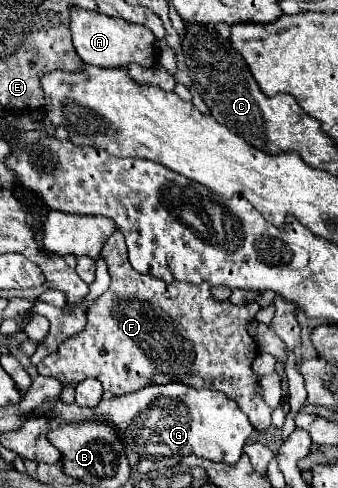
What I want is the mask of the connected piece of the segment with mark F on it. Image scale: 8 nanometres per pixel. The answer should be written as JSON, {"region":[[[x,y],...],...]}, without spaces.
{"region":[[[118,230],[104,242],[102,250],[106,252],[108,274],[112,278],[110,288],[88,308],[88,324],[86,328],[60,344],[60,350],[48,354],[36,368],[42,376],[52,376],[66,384],[78,384],[86,378],[98,378],[104,390],[114,396],[122,396],[150,382],[182,382],[194,388],[210,388],[224,392],[228,398],[238,402],[238,406],[246,412],[250,424],[264,432],[272,426],[272,408],[264,402],[258,392],[258,376],[252,370],[252,360],[258,356],[258,344],[248,334],[248,324],[254,320],[258,312],[258,304],[250,302],[244,306],[236,306],[232,302],[218,302],[210,294],[210,286],[182,286],[182,284],[166,284],[160,278],[150,278],[138,274],[128,258],[126,244],[122,242],[122,234]]]}

